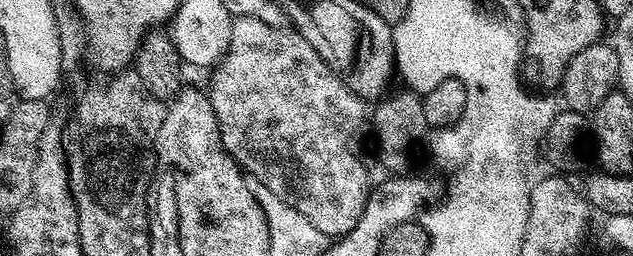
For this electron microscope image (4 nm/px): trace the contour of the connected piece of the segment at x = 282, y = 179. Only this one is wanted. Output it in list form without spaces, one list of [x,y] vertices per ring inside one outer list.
[[[251,16],[235,19],[228,50],[212,75],[208,95],[222,129],[226,151],[257,183],[268,186],[276,198],[300,210],[316,230],[328,238],[347,236],[360,222],[372,191],[369,170],[358,161],[352,149],[346,148],[354,124],[362,120],[362,97],[326,65],[324,58],[316,54],[314,47],[298,31],[286,26],[268,26],[268,22]]]

